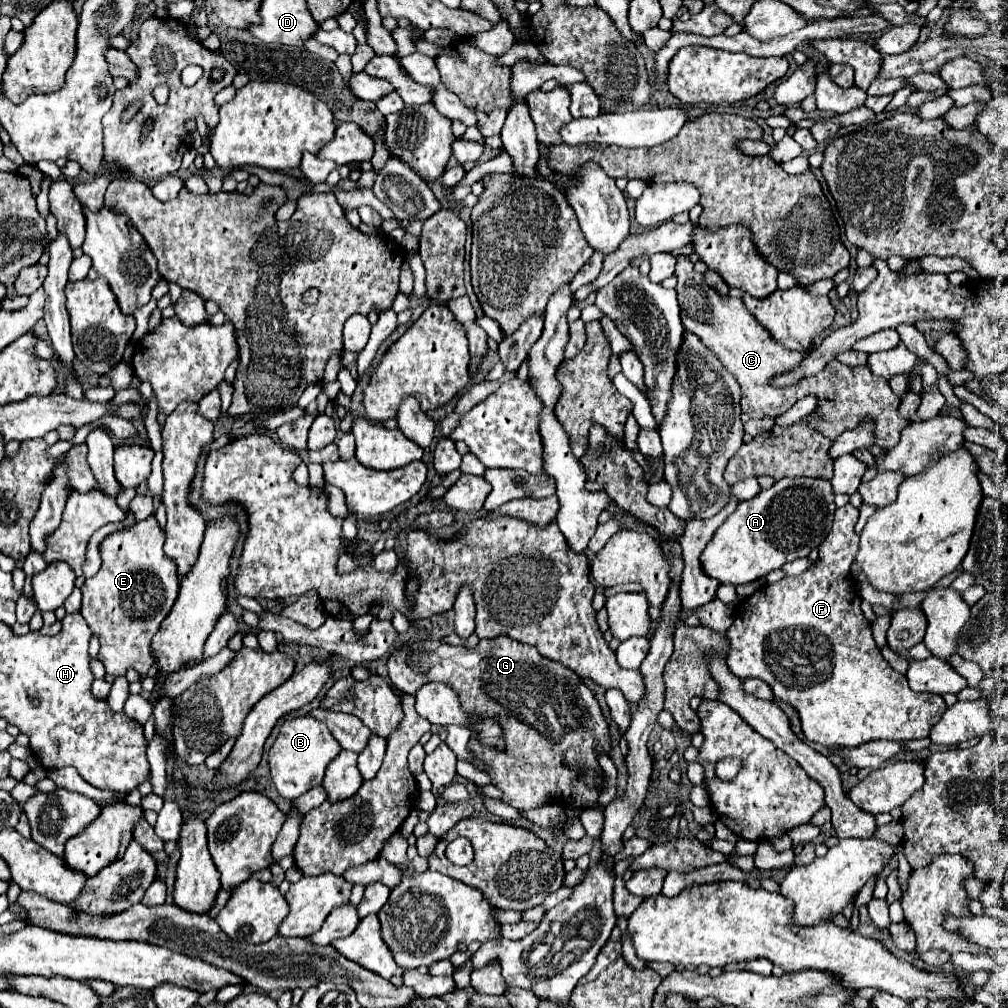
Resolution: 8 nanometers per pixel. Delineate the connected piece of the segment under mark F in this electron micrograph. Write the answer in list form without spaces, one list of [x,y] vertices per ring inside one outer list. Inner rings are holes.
[[[846,503],[844,507],[836,509],[834,513],[834,525],[828,533],[828,537],[822,541],[820,545],[820,557],[818,561],[808,567],[804,573],[800,575],[786,575],[782,577],[780,581],[772,583],[772,585],[766,585],[762,589],[758,589],[756,593],[752,593],[750,597],[742,599],[736,607],[736,617],[734,617],[734,623],[732,627],[728,629],[728,639],[732,643],[732,649],[730,649],[730,655],[728,655],[728,667],[732,673],[736,673],[736,677],[740,679],[748,679],[748,677],[756,677],[764,683],[768,683],[774,691],[774,697],[782,703],[788,703],[790,707],[796,709],[800,721],[802,721],[802,731],[806,735],[808,741],[816,741],[820,745],[826,745],[826,747],[856,747],[856,745],[862,745],[866,741],[874,741],[874,739],[890,739],[890,741],[908,741],[908,739],[922,739],[922,737],[928,737],[930,729],[942,719],[944,711],[948,709],[948,705],[944,703],[944,699],[940,695],[932,695],[932,693],[918,693],[918,691],[912,691],[908,687],[908,679],[906,675],[900,675],[898,671],[894,671],[890,667],[890,663],[882,657],[880,649],[876,647],[874,643],[874,637],[872,637],[872,627],[870,623],[866,621],[860,605],[862,605],[862,597],[858,593],[858,585],[856,581],[852,579],[850,575],[850,567],[856,559],[856,553],[858,553],[858,533],[854,531],[856,527],[856,521],[858,521],[858,509],[850,503]]]

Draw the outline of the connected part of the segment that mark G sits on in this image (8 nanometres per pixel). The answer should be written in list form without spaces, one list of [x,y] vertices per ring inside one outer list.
[[[502,635],[496,639],[482,639],[476,647],[452,647],[432,639],[402,645],[388,659],[388,673],[394,687],[410,695],[414,695],[426,683],[440,681],[458,693],[464,713],[468,713],[470,717],[494,719],[500,723],[504,735],[504,751],[480,743],[476,733],[472,733],[468,749],[472,759],[484,765],[484,773],[492,779],[492,785],[502,791],[502,803],[508,803],[522,811],[542,807],[550,799],[562,801],[562,805],[574,811],[598,807],[600,791],[584,783],[582,771],[590,769],[592,773],[596,773],[596,777],[604,777],[604,771],[598,763],[598,755],[610,755],[612,751],[610,727],[600,711],[594,693],[582,683],[582,679],[572,669],[552,659],[546,659],[532,645],[524,645],[510,639],[508,635]]]

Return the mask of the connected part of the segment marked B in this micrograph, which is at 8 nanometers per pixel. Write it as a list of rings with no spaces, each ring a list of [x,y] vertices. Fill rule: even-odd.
[[[310,715],[304,717],[294,717],[294,719],[286,719],[278,739],[274,741],[270,753],[268,753],[268,761],[270,761],[270,775],[272,775],[272,783],[276,785],[278,793],[288,799],[294,801],[296,797],[300,797],[302,793],[306,793],[312,787],[318,787],[322,783],[324,777],[324,769],[326,765],[342,751],[340,743],[332,737],[330,729],[312,719]]]

